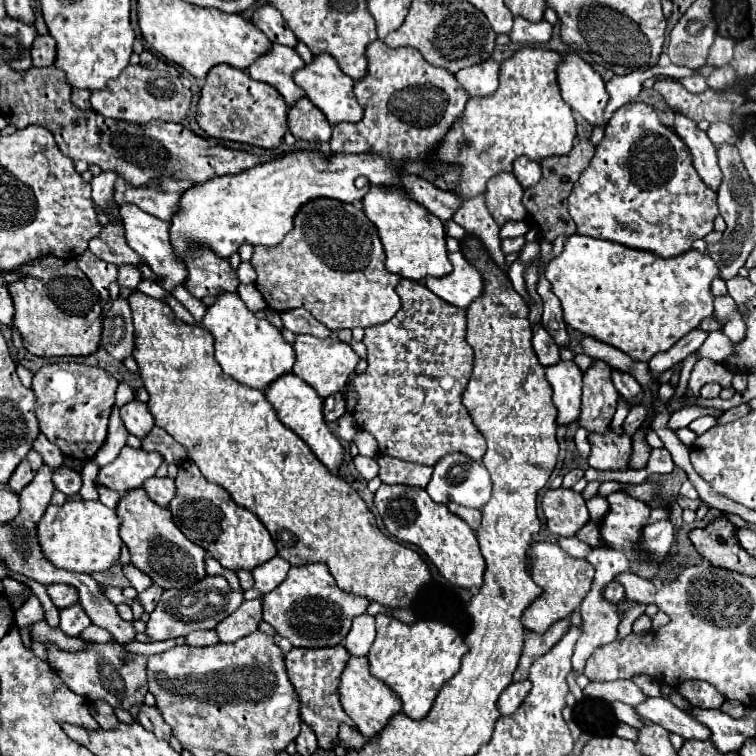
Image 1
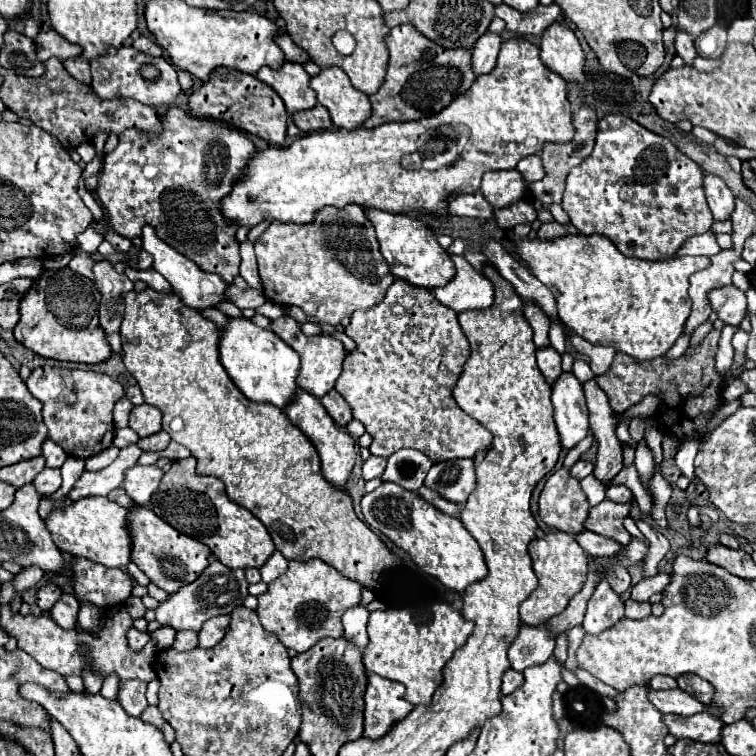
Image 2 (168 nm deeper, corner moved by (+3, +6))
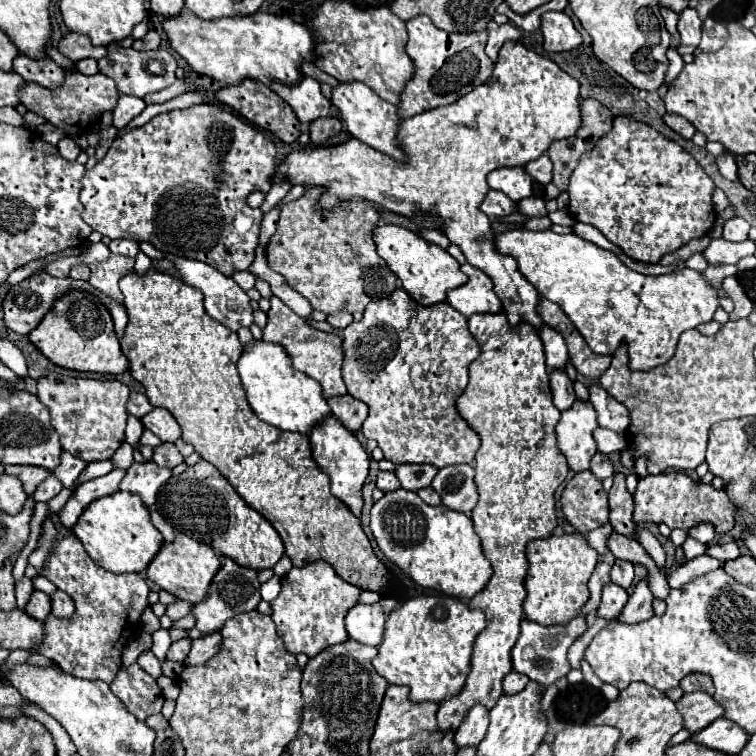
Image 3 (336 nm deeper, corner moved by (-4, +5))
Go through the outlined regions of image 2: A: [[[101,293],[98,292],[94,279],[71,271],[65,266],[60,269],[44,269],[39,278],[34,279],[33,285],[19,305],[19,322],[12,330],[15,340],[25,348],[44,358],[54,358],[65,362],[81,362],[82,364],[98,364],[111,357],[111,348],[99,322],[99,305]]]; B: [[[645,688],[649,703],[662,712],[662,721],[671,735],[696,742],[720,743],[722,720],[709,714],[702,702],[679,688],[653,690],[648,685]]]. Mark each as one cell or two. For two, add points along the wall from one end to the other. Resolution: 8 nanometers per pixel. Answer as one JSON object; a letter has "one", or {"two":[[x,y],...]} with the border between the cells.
{"A":"one","B":{"two":[[705,711],[690,715],[662,713]]}}

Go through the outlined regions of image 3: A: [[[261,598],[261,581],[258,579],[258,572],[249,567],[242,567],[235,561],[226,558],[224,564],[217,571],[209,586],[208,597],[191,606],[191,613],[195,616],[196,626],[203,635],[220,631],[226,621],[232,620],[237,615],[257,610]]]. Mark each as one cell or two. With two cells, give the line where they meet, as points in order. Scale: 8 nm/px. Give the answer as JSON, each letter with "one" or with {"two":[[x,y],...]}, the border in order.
{"A":"one"}

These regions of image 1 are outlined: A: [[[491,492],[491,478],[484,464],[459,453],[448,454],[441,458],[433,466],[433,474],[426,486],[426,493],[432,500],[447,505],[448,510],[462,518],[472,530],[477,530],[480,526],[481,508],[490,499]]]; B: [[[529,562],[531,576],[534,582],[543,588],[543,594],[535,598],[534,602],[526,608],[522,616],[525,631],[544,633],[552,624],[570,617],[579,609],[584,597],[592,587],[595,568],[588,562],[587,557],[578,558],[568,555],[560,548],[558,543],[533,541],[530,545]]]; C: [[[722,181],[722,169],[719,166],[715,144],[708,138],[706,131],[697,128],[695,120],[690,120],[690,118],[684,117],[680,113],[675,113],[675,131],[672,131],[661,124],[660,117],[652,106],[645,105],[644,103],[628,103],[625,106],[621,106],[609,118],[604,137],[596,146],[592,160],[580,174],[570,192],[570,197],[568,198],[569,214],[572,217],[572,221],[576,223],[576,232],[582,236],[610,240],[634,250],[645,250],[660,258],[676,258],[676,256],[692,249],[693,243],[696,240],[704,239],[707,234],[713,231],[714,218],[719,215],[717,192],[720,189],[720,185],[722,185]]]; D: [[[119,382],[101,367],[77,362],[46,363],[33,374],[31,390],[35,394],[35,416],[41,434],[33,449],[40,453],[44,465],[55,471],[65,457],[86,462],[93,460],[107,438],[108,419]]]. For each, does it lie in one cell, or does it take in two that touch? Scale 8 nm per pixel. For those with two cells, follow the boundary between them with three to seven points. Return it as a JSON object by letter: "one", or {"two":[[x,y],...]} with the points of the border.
{"A":{"two":[[446,504],[455,502],[480,509]]},"B":"one","C":{"two":[[675,131],[687,147],[695,171],[703,182],[716,193]]},"D":{"two":[[41,433],[61,451],[64,457]]}}

